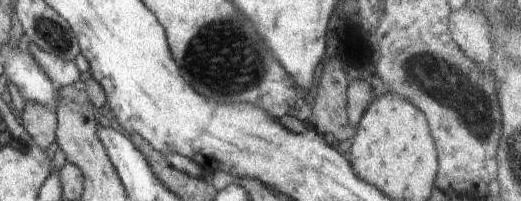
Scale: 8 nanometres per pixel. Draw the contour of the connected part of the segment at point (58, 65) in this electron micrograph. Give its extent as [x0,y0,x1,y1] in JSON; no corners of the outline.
[28,43,83,88]

